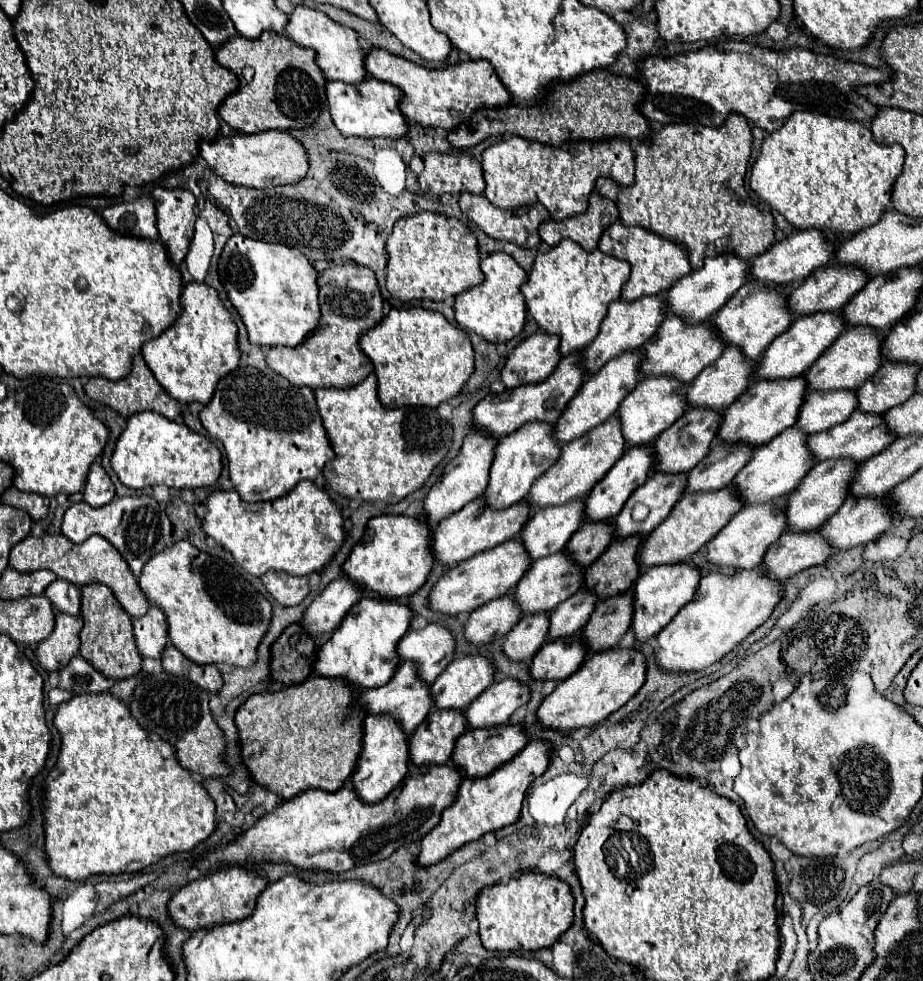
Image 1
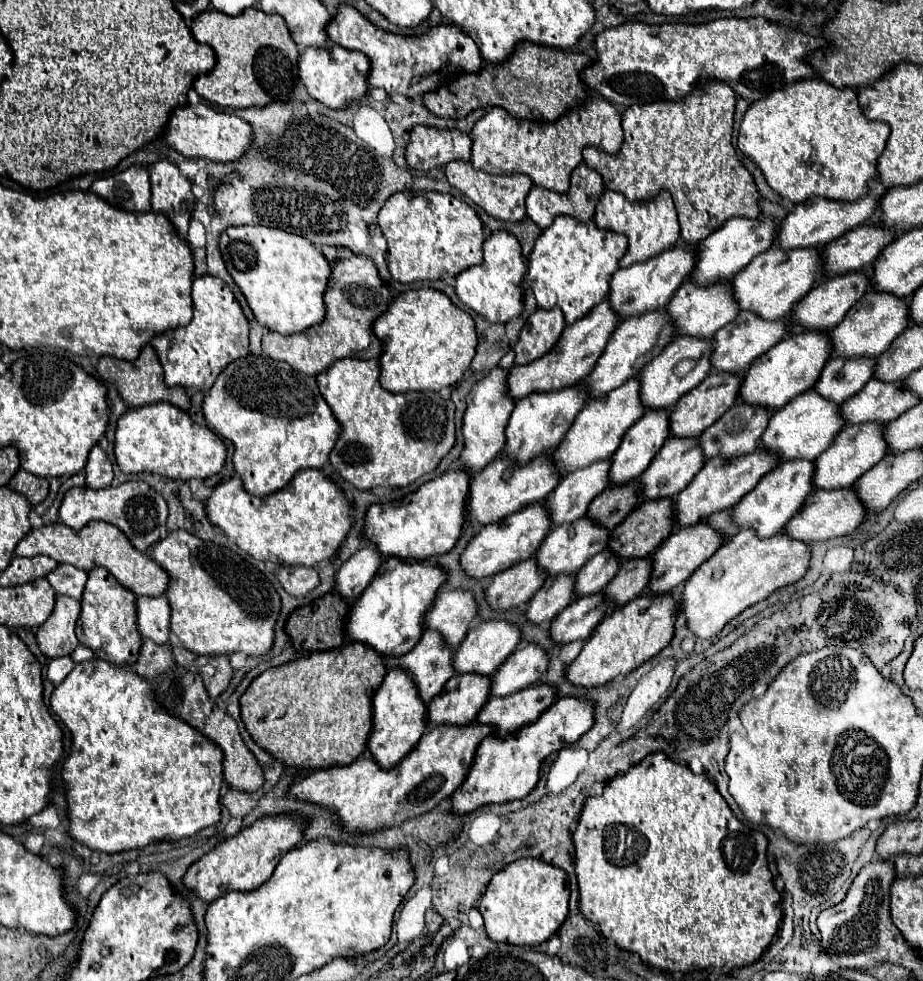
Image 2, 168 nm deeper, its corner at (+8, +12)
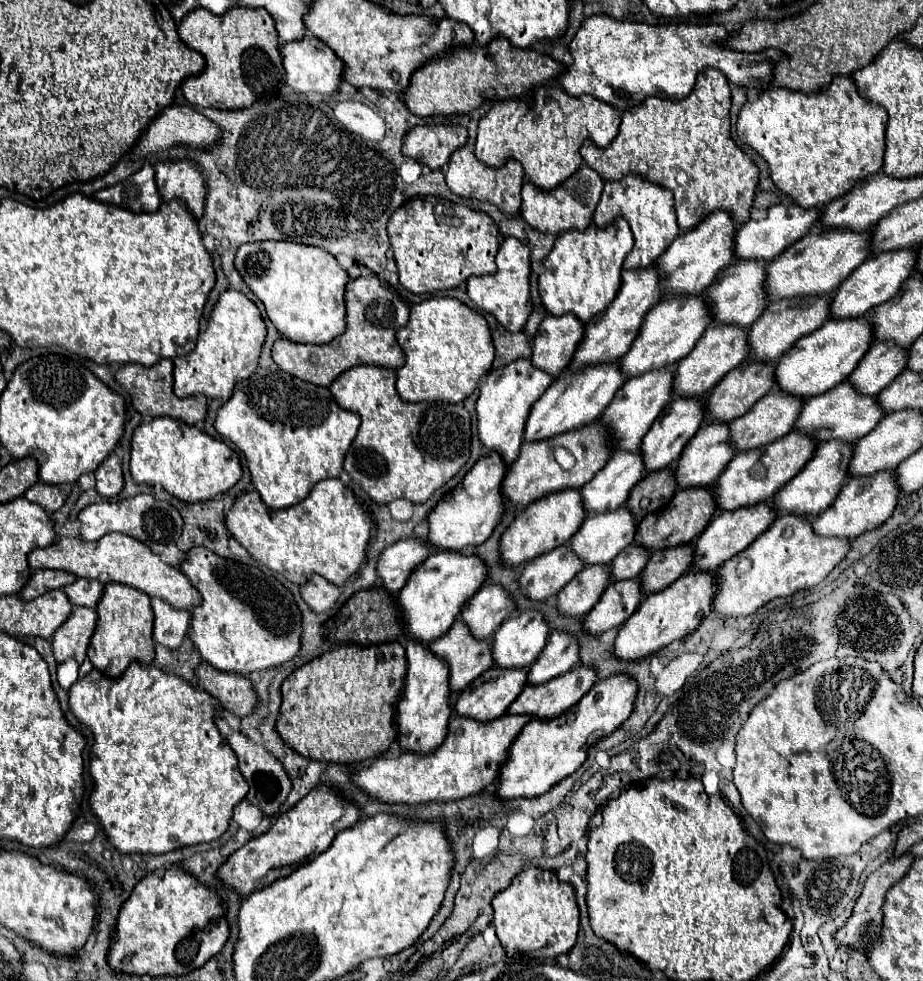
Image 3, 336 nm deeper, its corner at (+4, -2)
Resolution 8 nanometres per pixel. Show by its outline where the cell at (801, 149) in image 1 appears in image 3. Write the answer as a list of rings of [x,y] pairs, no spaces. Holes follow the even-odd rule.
[[[833,76],[831,84],[819,92],[801,92],[787,88],[765,88],[757,100],[745,102],[737,118],[737,134],[755,148],[769,164],[775,186],[803,208],[821,208],[831,200],[847,194],[857,180],[875,174],[883,166],[887,112],[863,98],[851,76]]]

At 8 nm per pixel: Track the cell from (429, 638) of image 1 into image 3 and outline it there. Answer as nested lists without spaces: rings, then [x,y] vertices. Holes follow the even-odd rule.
[[[483,584],[467,602],[459,618],[471,628],[477,638],[493,638],[505,618],[515,612],[515,600],[501,584]]]

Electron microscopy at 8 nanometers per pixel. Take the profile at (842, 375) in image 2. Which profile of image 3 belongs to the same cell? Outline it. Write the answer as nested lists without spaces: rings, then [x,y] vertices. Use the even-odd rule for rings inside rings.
[[[873,342],[849,382],[863,394],[877,396],[887,388],[907,364],[907,350],[893,342]]]

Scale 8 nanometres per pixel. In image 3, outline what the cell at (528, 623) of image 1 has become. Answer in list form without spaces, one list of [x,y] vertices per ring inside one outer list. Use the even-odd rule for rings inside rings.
[[[607,564],[587,566],[559,592],[561,614],[573,616],[587,614],[599,602],[609,582],[611,582],[611,568]]]

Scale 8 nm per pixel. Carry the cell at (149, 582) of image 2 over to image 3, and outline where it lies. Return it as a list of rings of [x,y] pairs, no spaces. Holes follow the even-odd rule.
[[[105,534],[97,542],[85,542],[81,538],[59,538],[55,544],[47,548],[33,550],[29,554],[29,566],[33,570],[39,570],[39,568],[67,570],[79,578],[103,580],[103,584],[119,582],[125,586],[133,586],[151,598],[163,598],[175,604],[175,608],[191,610],[201,604],[201,594],[191,586],[189,578],[179,568],[165,564],[143,542],[127,534]]]

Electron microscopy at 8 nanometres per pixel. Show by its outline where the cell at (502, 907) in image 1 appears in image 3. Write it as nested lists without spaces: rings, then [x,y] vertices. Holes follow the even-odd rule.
[[[527,868],[519,872],[509,888],[493,898],[497,936],[507,954],[531,954],[533,958],[555,960],[567,954],[579,932],[579,908],[575,900],[575,888],[569,882],[561,882],[555,872],[541,868]]]

